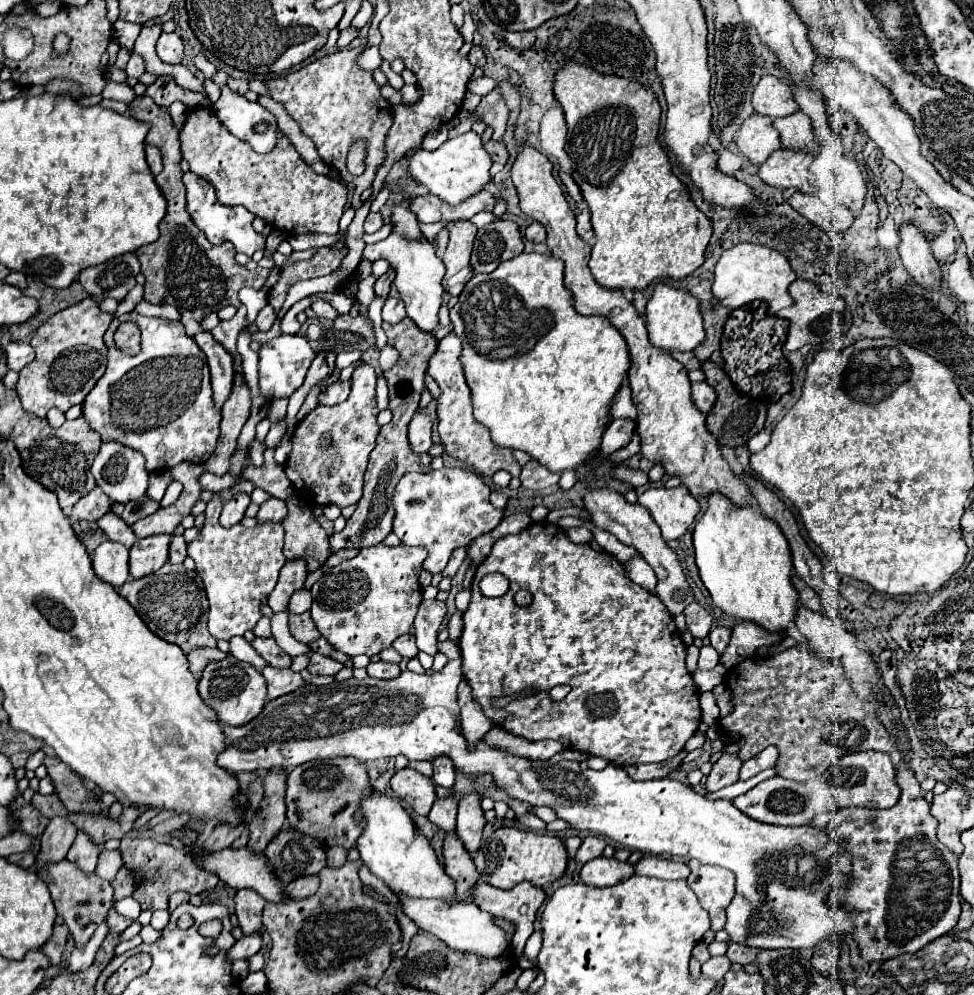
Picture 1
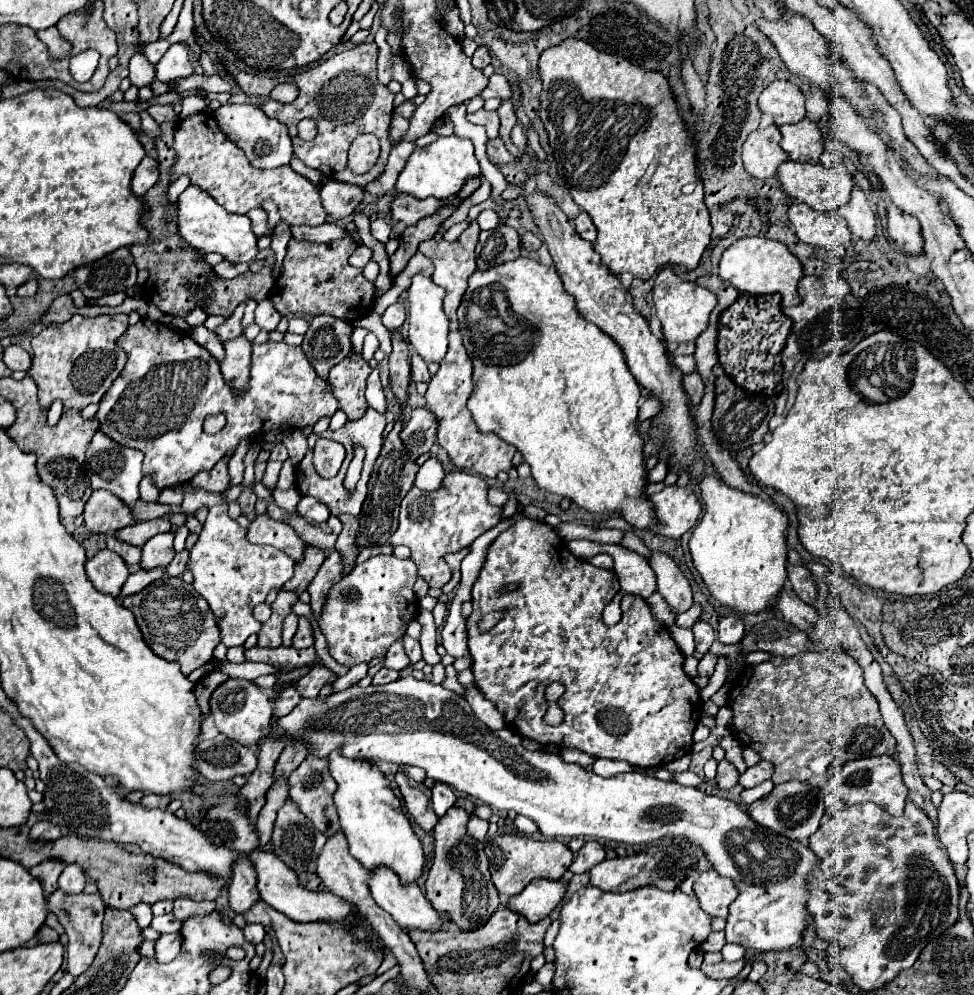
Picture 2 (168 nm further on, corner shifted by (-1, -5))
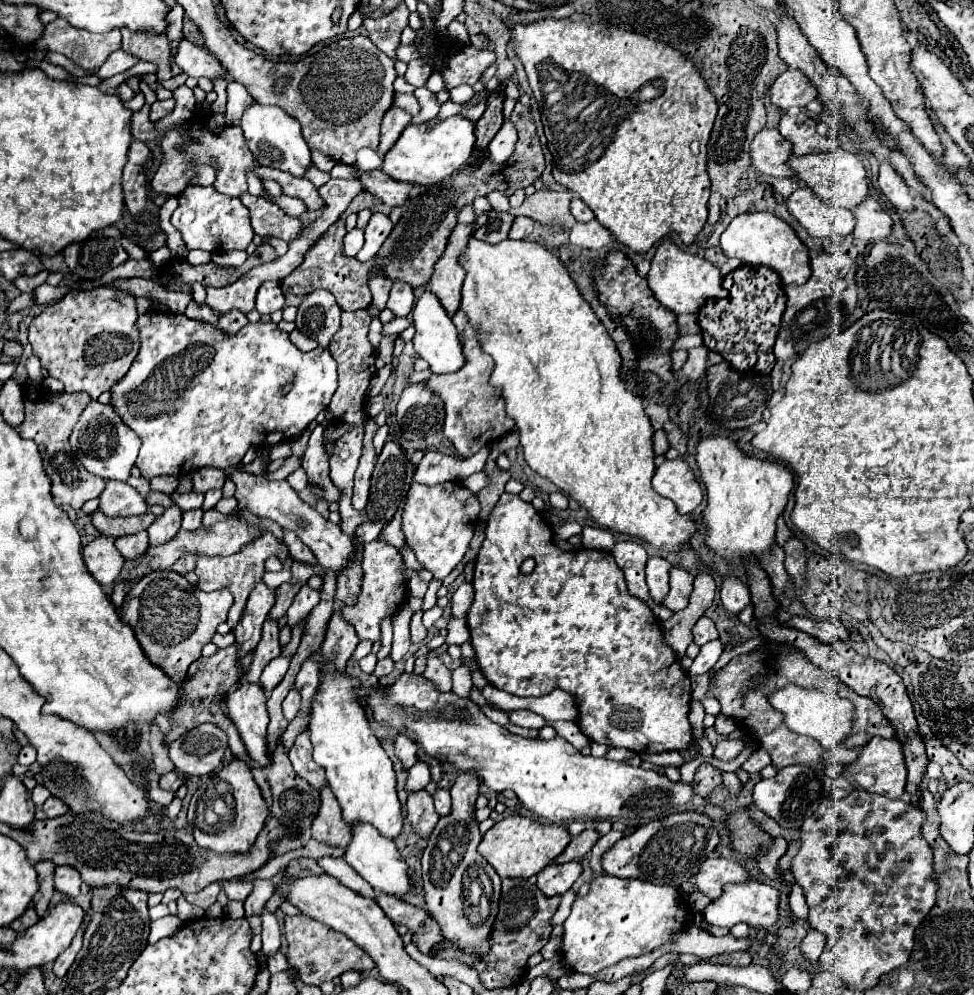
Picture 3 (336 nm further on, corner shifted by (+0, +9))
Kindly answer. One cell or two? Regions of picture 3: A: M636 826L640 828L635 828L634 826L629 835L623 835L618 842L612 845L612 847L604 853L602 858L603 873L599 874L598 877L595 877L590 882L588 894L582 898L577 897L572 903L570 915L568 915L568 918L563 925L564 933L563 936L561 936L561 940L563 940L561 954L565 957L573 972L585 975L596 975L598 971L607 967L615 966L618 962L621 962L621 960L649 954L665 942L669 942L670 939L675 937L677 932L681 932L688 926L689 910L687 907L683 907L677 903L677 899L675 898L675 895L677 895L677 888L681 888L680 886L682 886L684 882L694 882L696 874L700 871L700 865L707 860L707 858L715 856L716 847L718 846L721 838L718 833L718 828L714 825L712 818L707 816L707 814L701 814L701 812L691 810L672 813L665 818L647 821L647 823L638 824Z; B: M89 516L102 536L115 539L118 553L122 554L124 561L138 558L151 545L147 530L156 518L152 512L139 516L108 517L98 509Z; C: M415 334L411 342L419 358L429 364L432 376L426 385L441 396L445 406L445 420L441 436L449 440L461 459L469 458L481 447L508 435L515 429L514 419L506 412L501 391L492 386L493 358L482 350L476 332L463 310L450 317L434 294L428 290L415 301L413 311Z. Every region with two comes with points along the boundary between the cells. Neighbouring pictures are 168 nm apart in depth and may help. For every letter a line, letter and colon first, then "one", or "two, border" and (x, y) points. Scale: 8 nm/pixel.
A: two, border (603, 873), (607, 872), (619, 877), (638, 877), (652, 883), (671, 885), (676, 888)
B: two, border (146, 531), (141, 530), (114, 538)
C: two, border (451, 317), (465, 361), (460, 369), (432, 375)

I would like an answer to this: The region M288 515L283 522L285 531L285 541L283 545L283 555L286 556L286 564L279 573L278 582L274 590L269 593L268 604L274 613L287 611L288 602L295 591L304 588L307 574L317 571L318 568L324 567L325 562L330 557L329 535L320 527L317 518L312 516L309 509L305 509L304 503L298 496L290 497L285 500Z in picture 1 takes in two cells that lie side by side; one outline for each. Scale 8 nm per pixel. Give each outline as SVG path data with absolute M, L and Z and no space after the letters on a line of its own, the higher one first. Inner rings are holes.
M298 496L285 500L288 515L283 522L285 541L283 555L287 561L304 559L307 574L324 567L330 557L329 535L320 527L317 518L312 516L309 509Z
M304 559L287 561L279 573L274 590L269 593L268 604L274 613L287 611L288 602L295 591L304 588L307 567Z

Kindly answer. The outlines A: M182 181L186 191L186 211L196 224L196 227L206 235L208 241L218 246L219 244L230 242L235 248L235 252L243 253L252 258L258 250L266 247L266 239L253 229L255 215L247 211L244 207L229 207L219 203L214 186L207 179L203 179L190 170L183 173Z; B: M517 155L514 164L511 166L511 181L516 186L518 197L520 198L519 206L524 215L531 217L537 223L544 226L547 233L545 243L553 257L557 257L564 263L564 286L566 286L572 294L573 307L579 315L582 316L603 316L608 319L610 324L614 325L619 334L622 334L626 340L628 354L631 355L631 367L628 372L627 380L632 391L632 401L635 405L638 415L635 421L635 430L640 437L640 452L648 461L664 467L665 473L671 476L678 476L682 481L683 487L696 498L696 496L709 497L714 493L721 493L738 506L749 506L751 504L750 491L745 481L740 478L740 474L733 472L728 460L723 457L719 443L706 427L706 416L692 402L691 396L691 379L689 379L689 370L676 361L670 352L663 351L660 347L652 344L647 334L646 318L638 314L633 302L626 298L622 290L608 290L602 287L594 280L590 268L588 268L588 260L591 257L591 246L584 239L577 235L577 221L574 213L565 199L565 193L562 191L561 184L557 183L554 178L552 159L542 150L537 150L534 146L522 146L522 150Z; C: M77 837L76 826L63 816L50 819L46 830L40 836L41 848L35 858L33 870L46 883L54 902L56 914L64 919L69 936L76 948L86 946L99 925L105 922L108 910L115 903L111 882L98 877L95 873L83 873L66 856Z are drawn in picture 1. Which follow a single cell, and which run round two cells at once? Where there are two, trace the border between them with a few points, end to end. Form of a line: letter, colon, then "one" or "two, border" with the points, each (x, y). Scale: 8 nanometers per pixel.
A: one
B: one
C: two, border (65, 859), (50, 862), (37, 872)

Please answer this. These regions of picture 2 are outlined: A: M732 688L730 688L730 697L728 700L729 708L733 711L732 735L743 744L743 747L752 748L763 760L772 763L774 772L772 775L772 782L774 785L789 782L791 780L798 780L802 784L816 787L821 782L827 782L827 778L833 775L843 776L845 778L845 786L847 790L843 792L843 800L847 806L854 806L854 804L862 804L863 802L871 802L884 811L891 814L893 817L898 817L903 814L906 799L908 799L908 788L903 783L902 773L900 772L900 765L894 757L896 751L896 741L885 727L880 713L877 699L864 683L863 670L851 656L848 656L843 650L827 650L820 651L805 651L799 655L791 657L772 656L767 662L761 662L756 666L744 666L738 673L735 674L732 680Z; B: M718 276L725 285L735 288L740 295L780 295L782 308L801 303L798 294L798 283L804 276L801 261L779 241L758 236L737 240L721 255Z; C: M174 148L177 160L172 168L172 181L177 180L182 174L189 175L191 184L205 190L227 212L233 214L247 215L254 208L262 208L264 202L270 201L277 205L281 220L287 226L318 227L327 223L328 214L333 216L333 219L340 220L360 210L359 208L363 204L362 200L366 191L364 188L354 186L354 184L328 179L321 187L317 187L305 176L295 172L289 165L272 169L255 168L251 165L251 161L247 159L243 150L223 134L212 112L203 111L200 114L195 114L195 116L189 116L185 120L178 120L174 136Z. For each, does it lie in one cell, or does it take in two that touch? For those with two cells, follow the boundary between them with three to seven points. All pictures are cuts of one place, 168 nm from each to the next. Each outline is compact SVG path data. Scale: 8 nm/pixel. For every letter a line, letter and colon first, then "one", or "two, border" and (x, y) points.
A: two, border (893, 757), (884, 754), (855, 758), (847, 761), (840, 768), (839, 774)
B: one
C: two, border (320, 187), (319, 195), (322, 207), (328, 213)

